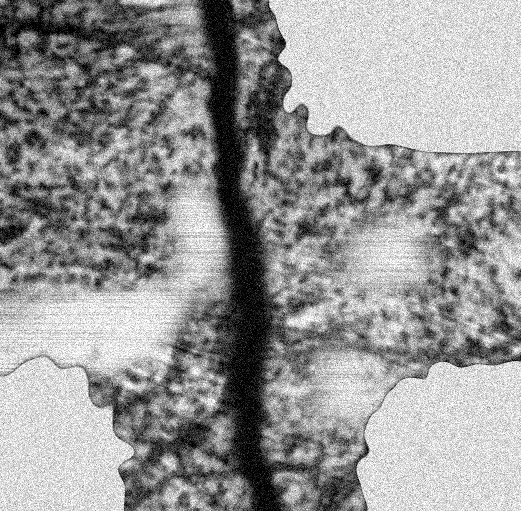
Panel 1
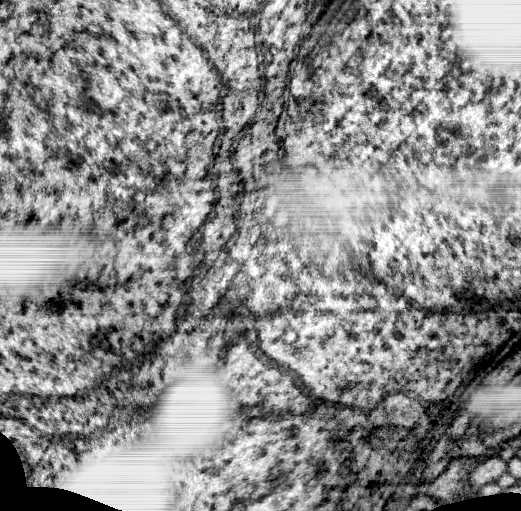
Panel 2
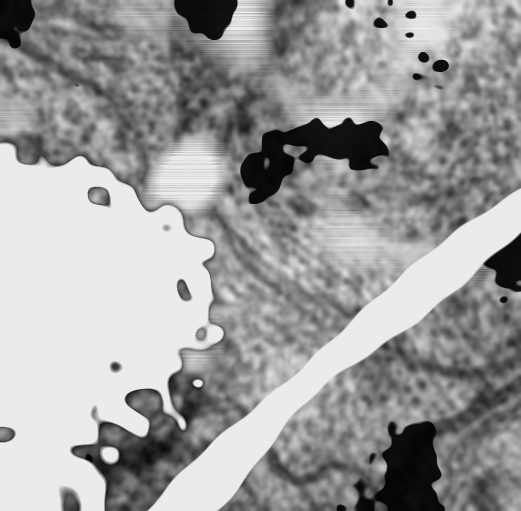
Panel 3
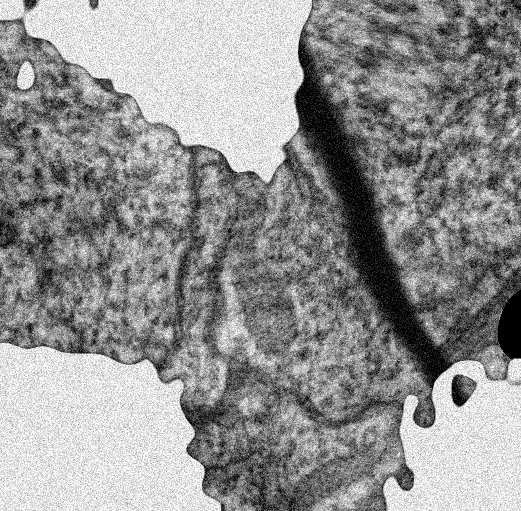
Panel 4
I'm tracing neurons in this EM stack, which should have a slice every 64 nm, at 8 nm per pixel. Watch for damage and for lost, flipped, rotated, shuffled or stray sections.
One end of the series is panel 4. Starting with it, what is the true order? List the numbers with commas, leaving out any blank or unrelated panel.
4, 3, 1, 2

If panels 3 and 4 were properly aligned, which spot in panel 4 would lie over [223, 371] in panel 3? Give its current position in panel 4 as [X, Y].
[273, 337]

